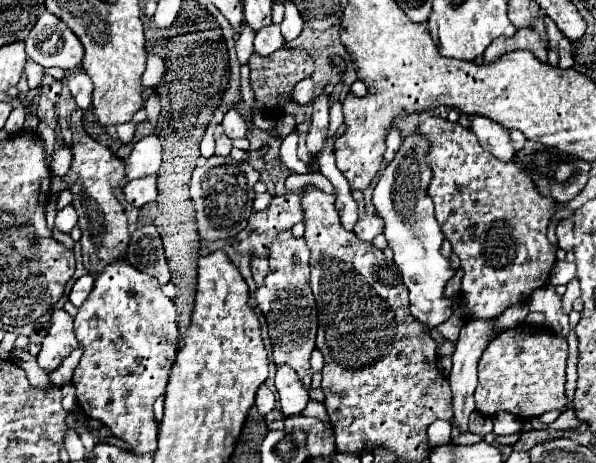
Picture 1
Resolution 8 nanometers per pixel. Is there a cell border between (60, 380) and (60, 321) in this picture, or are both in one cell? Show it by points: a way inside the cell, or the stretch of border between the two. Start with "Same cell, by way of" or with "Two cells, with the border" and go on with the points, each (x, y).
Two cells, with the border (48, 374), (52, 371), (55, 371), (62, 364), (63, 360), (69, 357), (69, 355), (71, 355), (71, 353), (74, 350), (76, 350), (80, 344)

